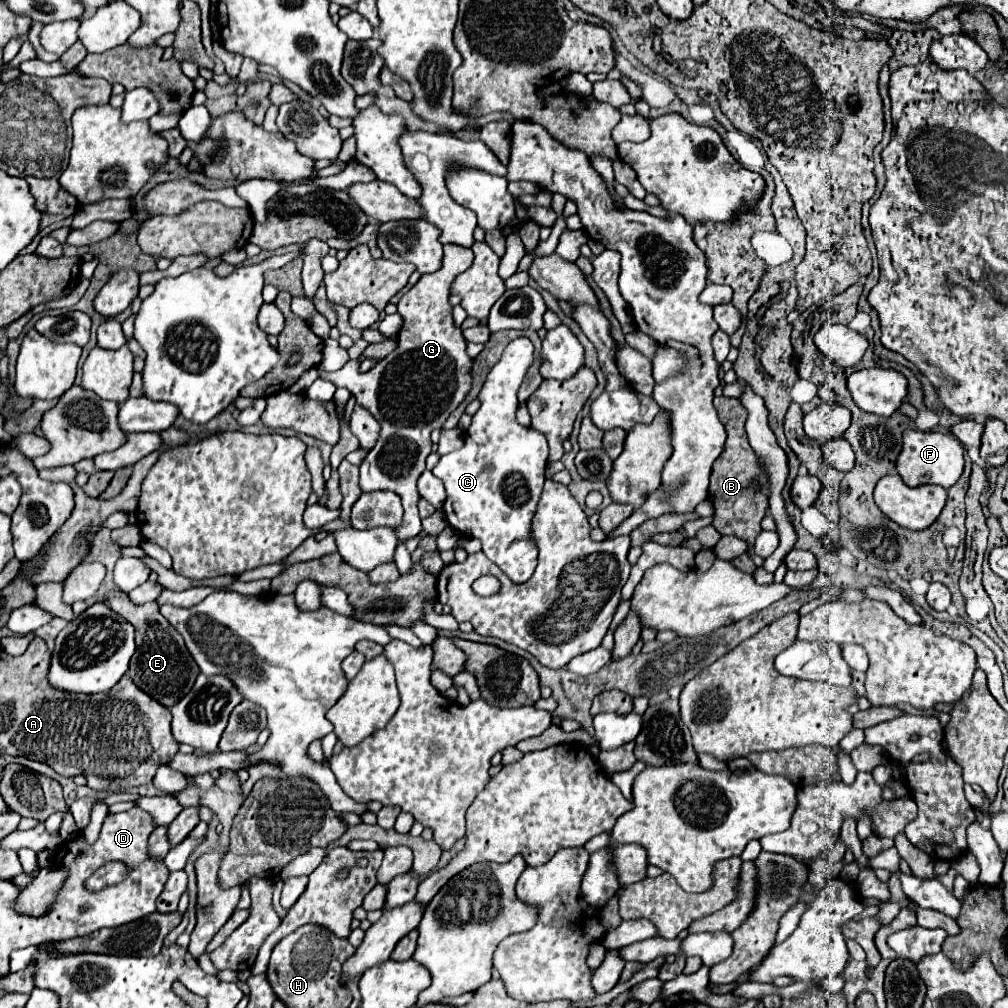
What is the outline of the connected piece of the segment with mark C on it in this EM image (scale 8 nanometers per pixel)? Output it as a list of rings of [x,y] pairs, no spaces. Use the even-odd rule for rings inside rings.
[[[518,337],[504,349],[500,361],[488,373],[480,389],[480,409],[466,431],[464,447],[442,455],[432,469],[444,481],[448,523],[466,537],[482,541],[484,555],[494,561],[514,583],[524,583],[536,569],[536,541],[532,539],[532,519],[544,485],[548,463],[548,441],[540,431],[522,427],[516,421],[518,389],[534,361],[534,345],[528,337]]]

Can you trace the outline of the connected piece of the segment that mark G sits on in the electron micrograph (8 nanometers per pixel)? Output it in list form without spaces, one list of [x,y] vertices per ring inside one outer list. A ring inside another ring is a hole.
[[[454,243],[444,245],[442,267],[436,273],[422,275],[398,301],[398,311],[404,319],[398,333],[398,347],[374,369],[360,371],[358,359],[350,359],[338,371],[318,371],[320,377],[336,387],[346,387],[356,397],[356,405],[368,409],[382,427],[376,445],[360,465],[360,489],[390,489],[402,497],[406,519],[402,527],[396,529],[398,539],[410,539],[422,533],[416,481],[424,473],[424,461],[432,451],[430,433],[434,427],[444,425],[448,415],[462,403],[472,383],[472,359],[466,355],[462,329],[454,325],[452,305],[448,303],[454,277],[466,271],[472,265],[472,259],[472,249]],[[406,421],[420,421],[420,425],[410,425]]]

